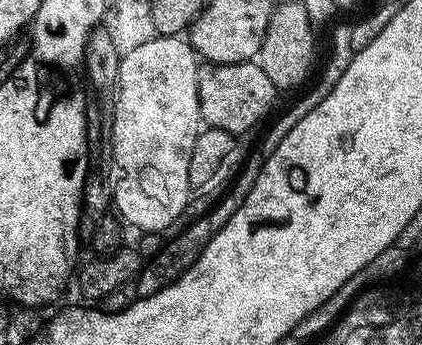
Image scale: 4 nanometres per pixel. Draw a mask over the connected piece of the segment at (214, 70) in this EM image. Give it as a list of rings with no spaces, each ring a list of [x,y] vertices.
[[[255,61],[225,66],[212,64],[204,69],[198,74],[200,116],[211,129],[229,136],[241,136],[271,112],[272,101],[278,97],[278,91],[270,76],[266,76],[266,72],[262,72]]]

